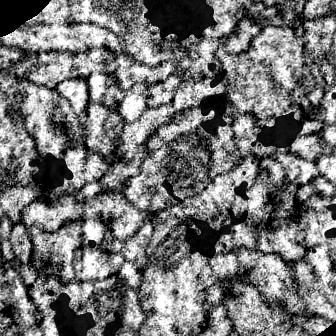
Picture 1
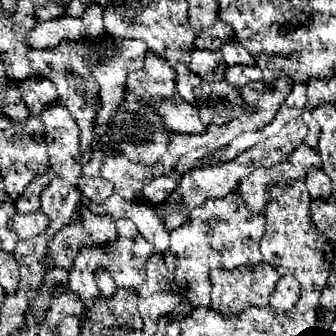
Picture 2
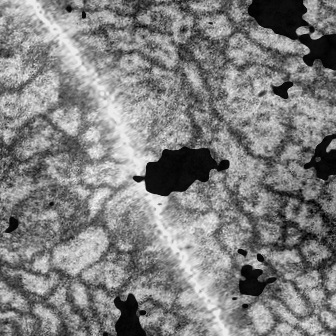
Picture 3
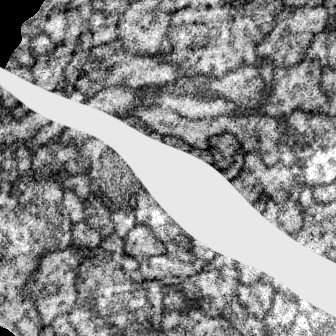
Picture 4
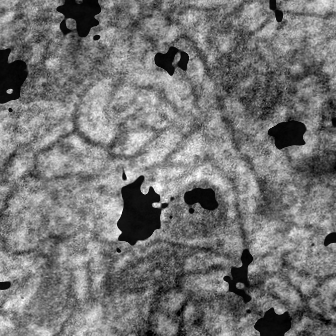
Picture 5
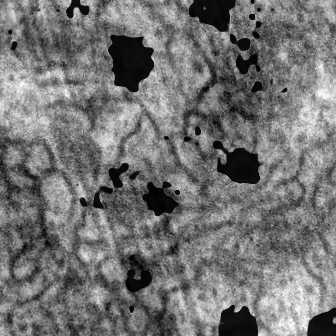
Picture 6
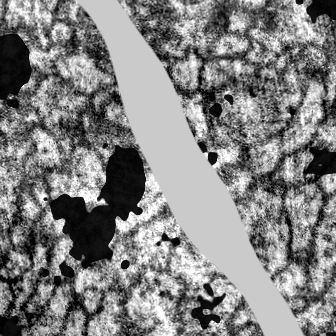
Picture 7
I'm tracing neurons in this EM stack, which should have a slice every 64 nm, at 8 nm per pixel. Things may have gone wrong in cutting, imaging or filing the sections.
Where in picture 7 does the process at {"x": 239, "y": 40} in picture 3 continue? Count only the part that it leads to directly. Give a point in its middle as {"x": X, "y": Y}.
{"x": 304, "y": 204}

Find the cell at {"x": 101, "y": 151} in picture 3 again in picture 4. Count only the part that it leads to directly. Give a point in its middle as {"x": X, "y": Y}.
{"x": 85, "y": 235}

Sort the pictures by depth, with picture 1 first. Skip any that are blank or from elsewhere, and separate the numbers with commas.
1, 5, 6, 2, 4, 7, 3

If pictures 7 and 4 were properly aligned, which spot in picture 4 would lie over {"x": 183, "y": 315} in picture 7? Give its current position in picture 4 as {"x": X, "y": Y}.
{"x": 272, "y": 20}

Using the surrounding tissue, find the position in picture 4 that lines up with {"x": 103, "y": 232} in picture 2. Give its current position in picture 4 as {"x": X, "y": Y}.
{"x": 305, "y": 111}

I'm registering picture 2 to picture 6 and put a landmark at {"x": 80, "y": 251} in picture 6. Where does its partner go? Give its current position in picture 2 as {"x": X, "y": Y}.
{"x": 85, "y": 188}

